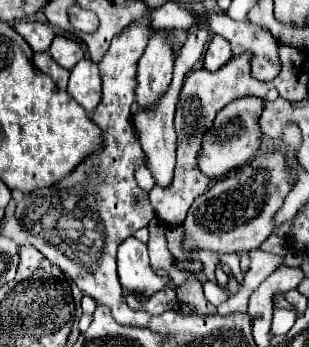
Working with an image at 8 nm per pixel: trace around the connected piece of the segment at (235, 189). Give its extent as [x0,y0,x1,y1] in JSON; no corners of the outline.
[185,150,293,254]

